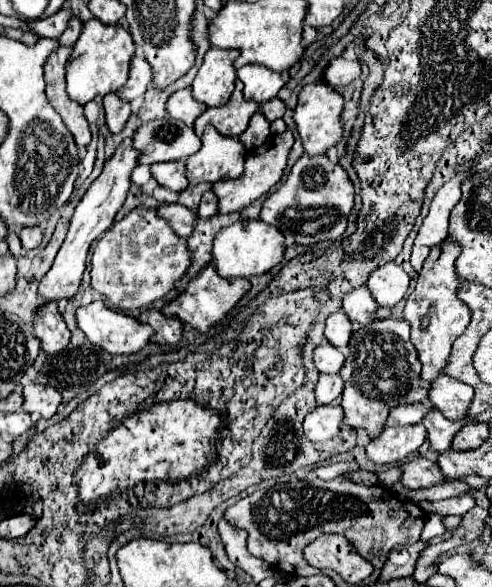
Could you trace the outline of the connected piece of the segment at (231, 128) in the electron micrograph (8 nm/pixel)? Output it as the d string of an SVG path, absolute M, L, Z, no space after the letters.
M236 80L236 88L234 88L230 100L222 108L208 108L194 122L194 132L198 136L202 136L204 128L208 124L212 124L224 136L240 136L248 128L248 122L256 110L258 110L258 104L252 100L244 100L242 82Z

